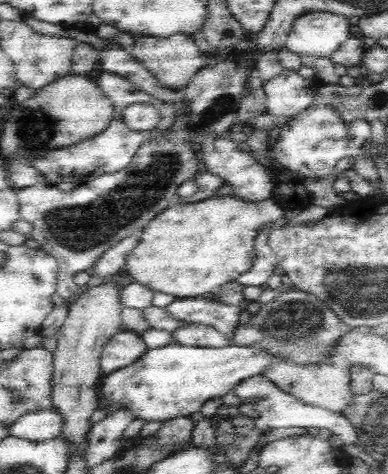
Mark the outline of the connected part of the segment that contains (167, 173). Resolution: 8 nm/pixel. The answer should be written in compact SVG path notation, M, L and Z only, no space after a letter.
M219 60L211 65L201 68L190 84L184 89L185 100L183 116L176 118L175 122L158 139L146 140L140 144L133 160L117 172L105 173L94 177L90 182L84 182L70 191L60 191L56 185L47 181L38 182L29 188L16 190L20 201L21 220L30 222L33 230L29 237L42 245L42 250L49 253L57 261L56 274L57 287L55 292L62 298L63 303L56 305L50 315L41 324L42 336L53 336L64 324L69 306L81 294L80 286L74 282L76 272L86 272L95 266L96 260L106 253L108 248L115 246L120 240L142 230L148 222L166 210L168 200L177 196L178 188L182 182L193 178L204 171L200 145L196 143L198 136L212 136L213 138L226 138L237 123L237 111L244 90L244 74L246 69L238 66L238 61Z

